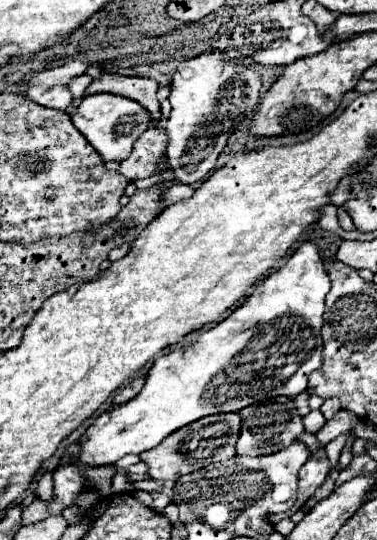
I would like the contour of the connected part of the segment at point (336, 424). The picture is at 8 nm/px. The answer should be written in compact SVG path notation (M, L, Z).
M341 409L341 411L331 419L331 421L325 423L325 427L323 427L321 431L315 433L319 447L325 447L329 441L333 441L333 439L335 439L337 435L341 435L341 433L353 431L353 427L357 425L357 421L359 421L357 415L353 415L353 413Z

